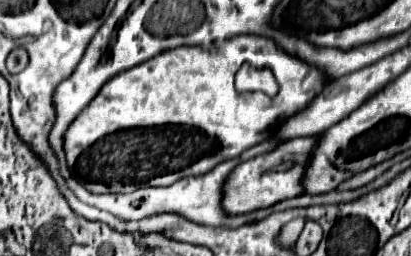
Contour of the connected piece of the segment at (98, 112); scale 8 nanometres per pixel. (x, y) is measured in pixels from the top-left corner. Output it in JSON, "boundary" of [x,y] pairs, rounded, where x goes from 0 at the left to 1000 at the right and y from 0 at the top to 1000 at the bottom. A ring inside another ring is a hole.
{"boundary":[[[582,137],[494,184],[440,176],[270,301],[251,348],[241,348],[221,410],[178,465],[153,527],[163,652],[221,754],[324,754],[343,730],[401,730],[440,691],[504,676],[504,660],[518,660],[538,629],[640,559],[679,473],[693,473],[708,441],[737,426],[786,332],[786,285],[723,223],[689,207],[645,145]],[[591,246],[606,246],[620,270],[655,270],[679,332],[679,363],[669,379],[650,379],[645,363],[577,363],[572,285]]]}

